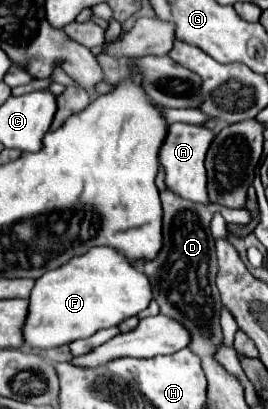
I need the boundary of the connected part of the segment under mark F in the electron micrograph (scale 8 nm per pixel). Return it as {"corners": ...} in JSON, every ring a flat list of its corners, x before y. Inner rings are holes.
{"corners":[[95,247,73,257,65,265,47,271,35,281,29,297,29,313,23,325,23,339,29,347,51,349,77,339,91,337,99,329,115,327,119,321,147,309,151,285,129,259,111,247]]}

